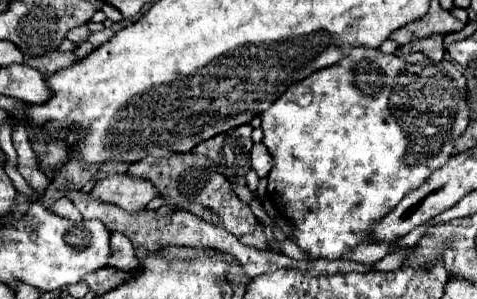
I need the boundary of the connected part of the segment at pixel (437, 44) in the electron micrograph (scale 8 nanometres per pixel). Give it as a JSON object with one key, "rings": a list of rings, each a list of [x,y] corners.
{"rings":[[[433,34],[433,36],[427,36],[427,38],[419,38],[419,40],[413,40],[405,46],[401,46],[397,52],[399,54],[411,54],[411,52],[423,52],[425,56],[429,56],[431,60],[439,62],[443,60],[443,54],[445,54],[445,48],[443,48],[443,34]]]}

